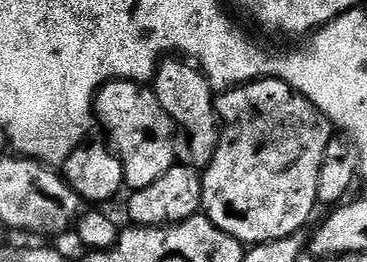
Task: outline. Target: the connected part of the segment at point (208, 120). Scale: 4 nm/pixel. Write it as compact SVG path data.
M182 58L163 60L154 73L152 87L160 106L164 106L167 114L174 119L177 131L186 135L186 141L177 145L177 159L189 168L205 170L214 157L220 131L215 89L211 88L201 68Z

